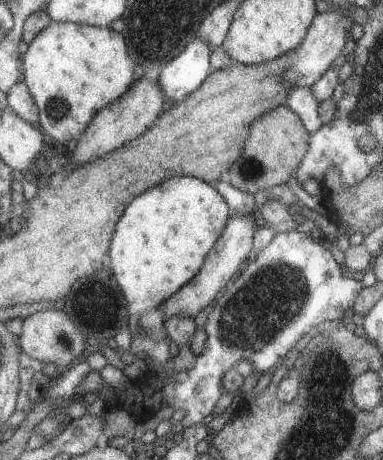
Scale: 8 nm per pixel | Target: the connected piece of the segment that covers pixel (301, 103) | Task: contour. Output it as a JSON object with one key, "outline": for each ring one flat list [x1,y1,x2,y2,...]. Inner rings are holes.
{"outline":[[311,86,292,88,285,104,298,115,310,135,320,129,323,123,318,113,319,99,313,94]]}

